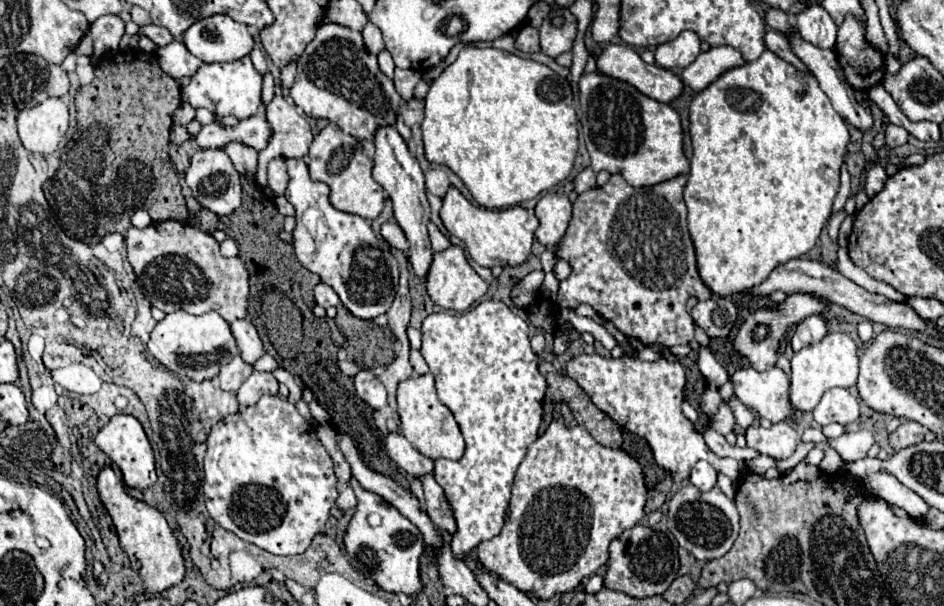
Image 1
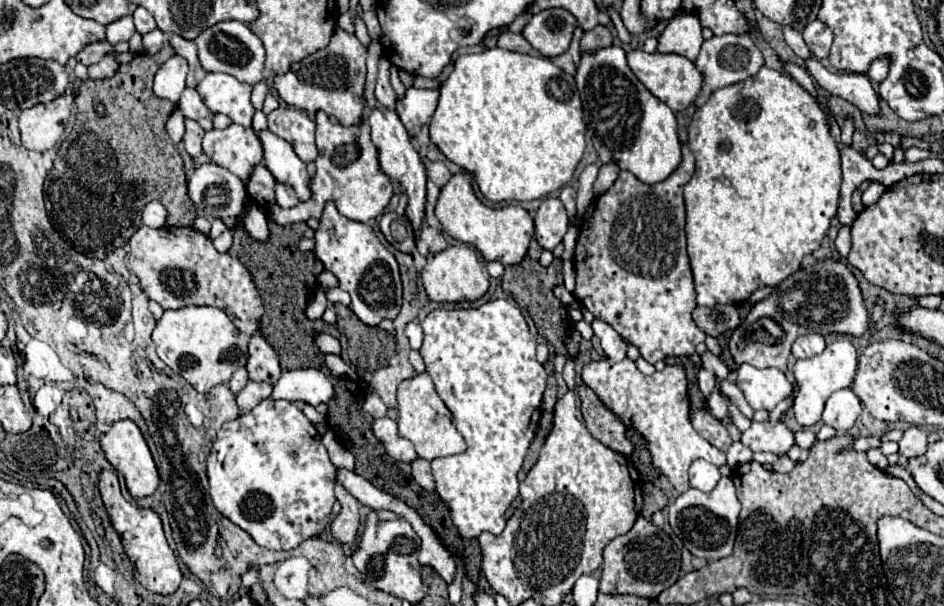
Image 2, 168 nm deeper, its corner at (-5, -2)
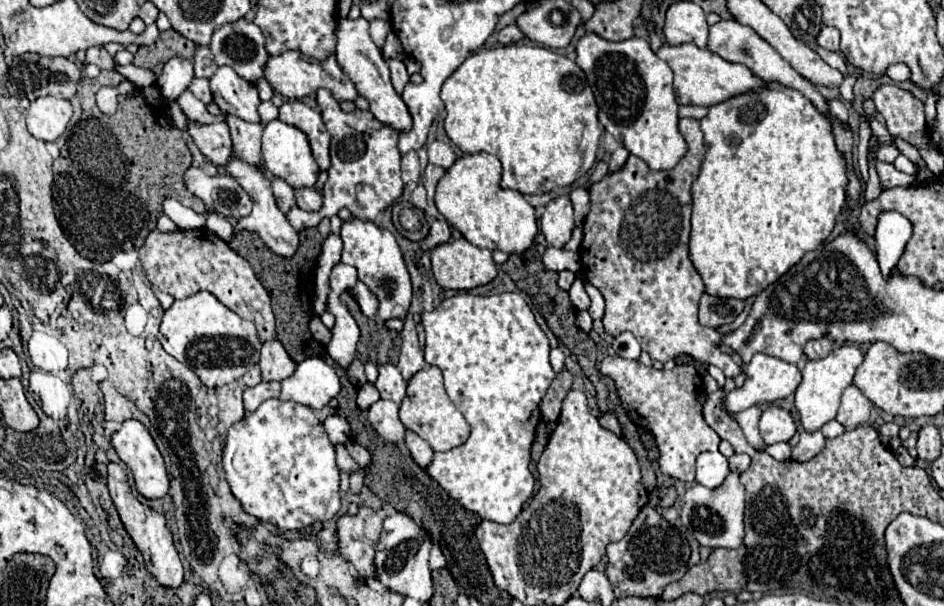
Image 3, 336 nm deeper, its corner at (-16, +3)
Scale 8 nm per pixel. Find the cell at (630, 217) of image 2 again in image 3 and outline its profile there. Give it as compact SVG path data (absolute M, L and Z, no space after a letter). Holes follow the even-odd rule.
M680 119L678 129L686 139L688 151L674 169L652 171L646 161L630 155L618 171L608 173L598 183L590 185L590 213L584 219L584 235L580 243L582 275L602 293L606 301L602 325L608 335L616 337L624 331L630 331L640 341L642 351L648 351L652 359L666 363L678 355L690 355L704 365L720 367L726 377L734 379L742 367L738 367L730 355L720 351L720 333L698 323L698 301L704 293L704 283L688 257L692 211L690 187L700 173L700 165L706 155L706 143L698 119Z

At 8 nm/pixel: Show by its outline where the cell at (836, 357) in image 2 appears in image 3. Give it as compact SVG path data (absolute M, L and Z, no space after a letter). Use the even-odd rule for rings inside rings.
M846 343L846 345L838 347L838 349L834 349L828 357L806 363L806 367L802 369L802 383L798 385L796 399L794 399L794 405L798 409L800 423L802 423L804 431L808 431L808 433L818 431L824 423L828 423L828 421L832 421L836 417L838 407L840 407L842 391L848 385L852 385L852 377L854 377L858 365L862 363L862 359L864 359L864 355L858 349L858 345Z

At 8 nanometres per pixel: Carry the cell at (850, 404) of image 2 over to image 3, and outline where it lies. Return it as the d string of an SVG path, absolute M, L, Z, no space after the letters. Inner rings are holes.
M850 385L844 389L842 405L838 409L836 421L842 423L846 429L854 429L870 419L870 411L872 411L872 403L862 395L858 387Z

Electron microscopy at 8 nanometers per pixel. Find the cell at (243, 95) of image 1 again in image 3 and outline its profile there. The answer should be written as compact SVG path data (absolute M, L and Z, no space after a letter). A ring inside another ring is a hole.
M218 67L218 71L210 77L210 91L214 103L220 107L222 113L252 123L260 121L258 117L260 97L256 87L250 81L238 77L232 67Z

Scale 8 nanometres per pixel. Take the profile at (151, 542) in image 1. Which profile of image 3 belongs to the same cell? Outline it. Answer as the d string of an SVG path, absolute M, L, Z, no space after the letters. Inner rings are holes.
M108 463L107 465L107 487L110 497L118 509L118 515L128 531L128 535L132 537L134 545L138 547L138 551L144 555L146 561L146 569L152 573L152 577L162 585L162 587L180 587L184 581L184 569L178 557L178 551L174 547L172 541L172 533L166 527L166 519L162 513L150 509L148 505L142 505L130 491L128 485L128 475L126 469L118 463Z

